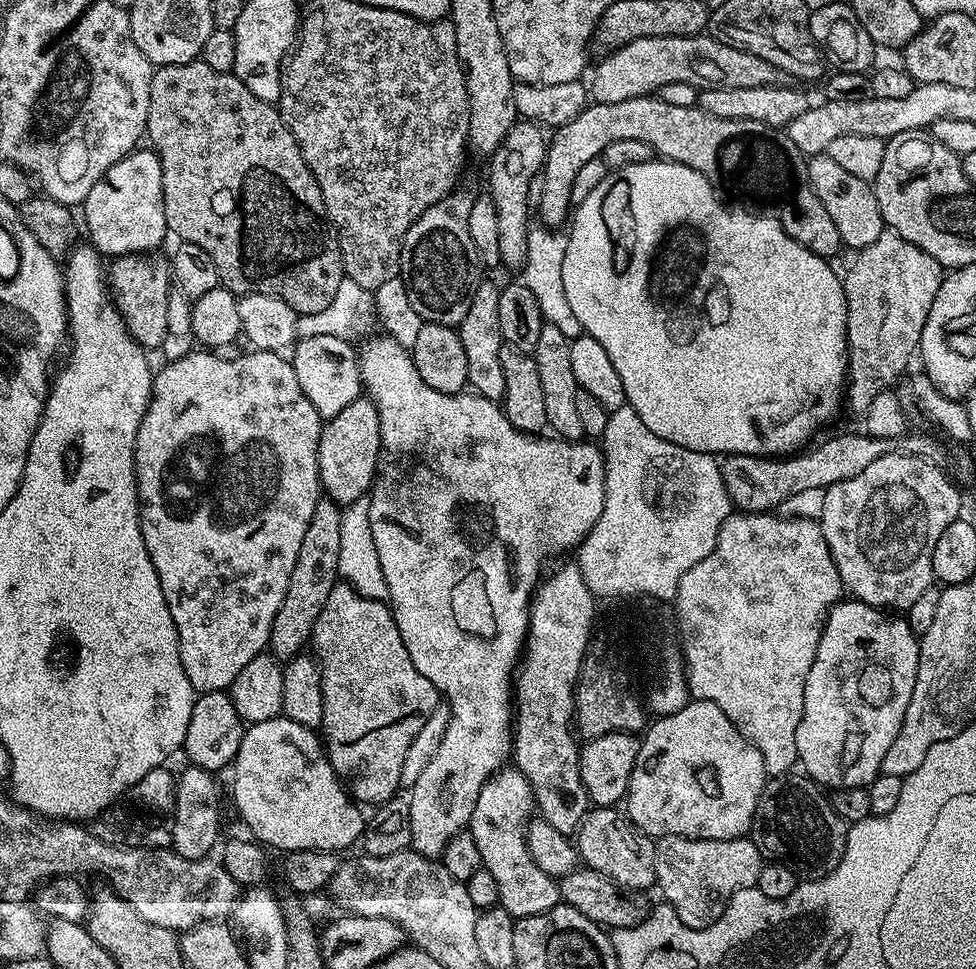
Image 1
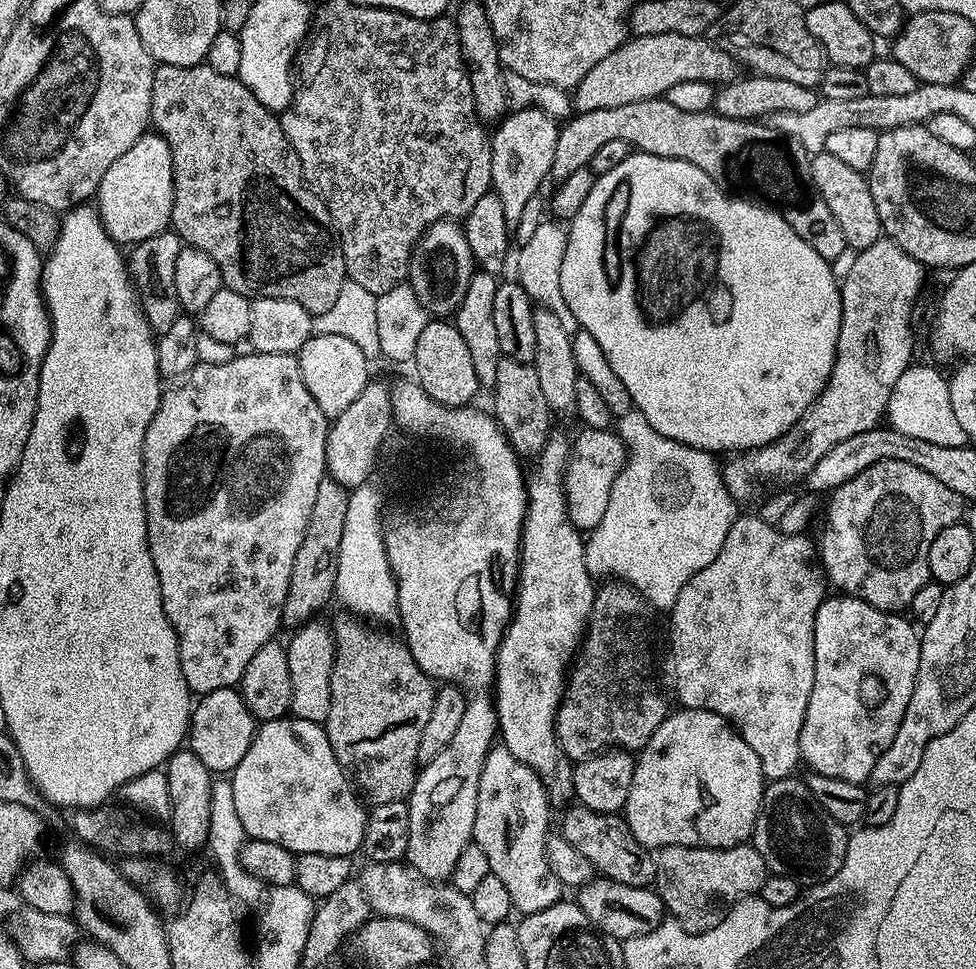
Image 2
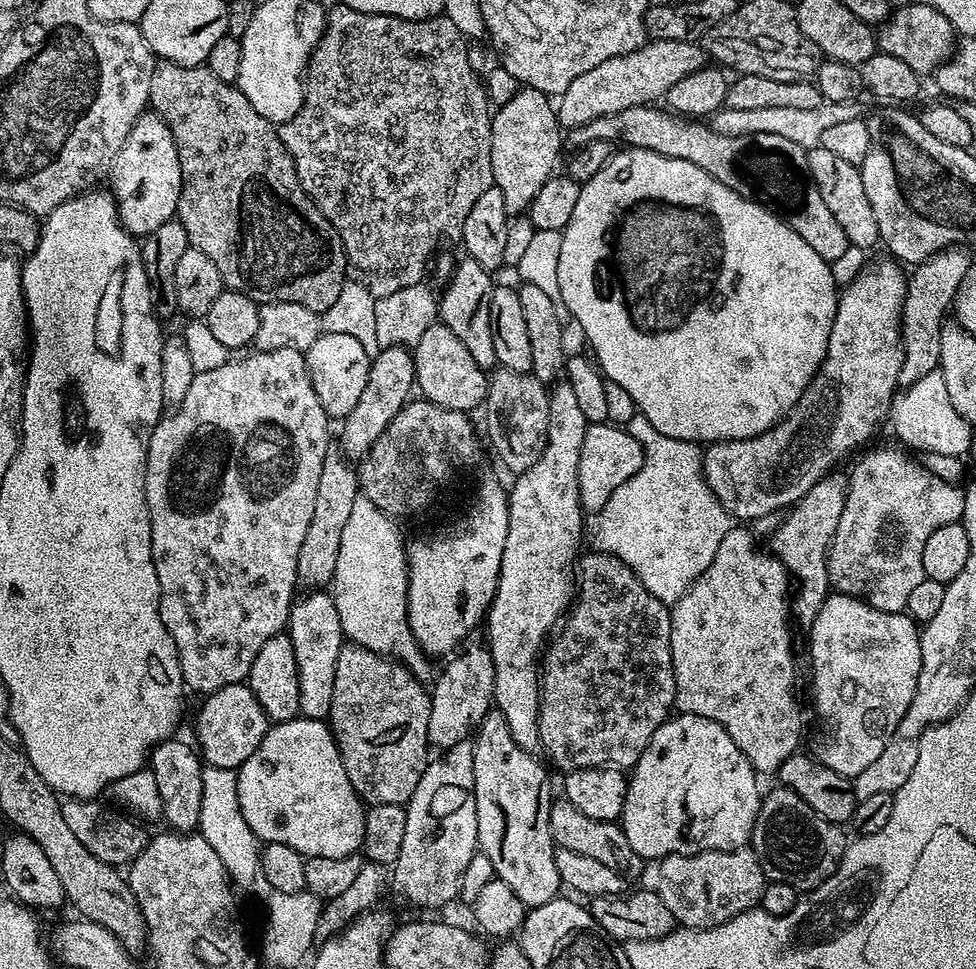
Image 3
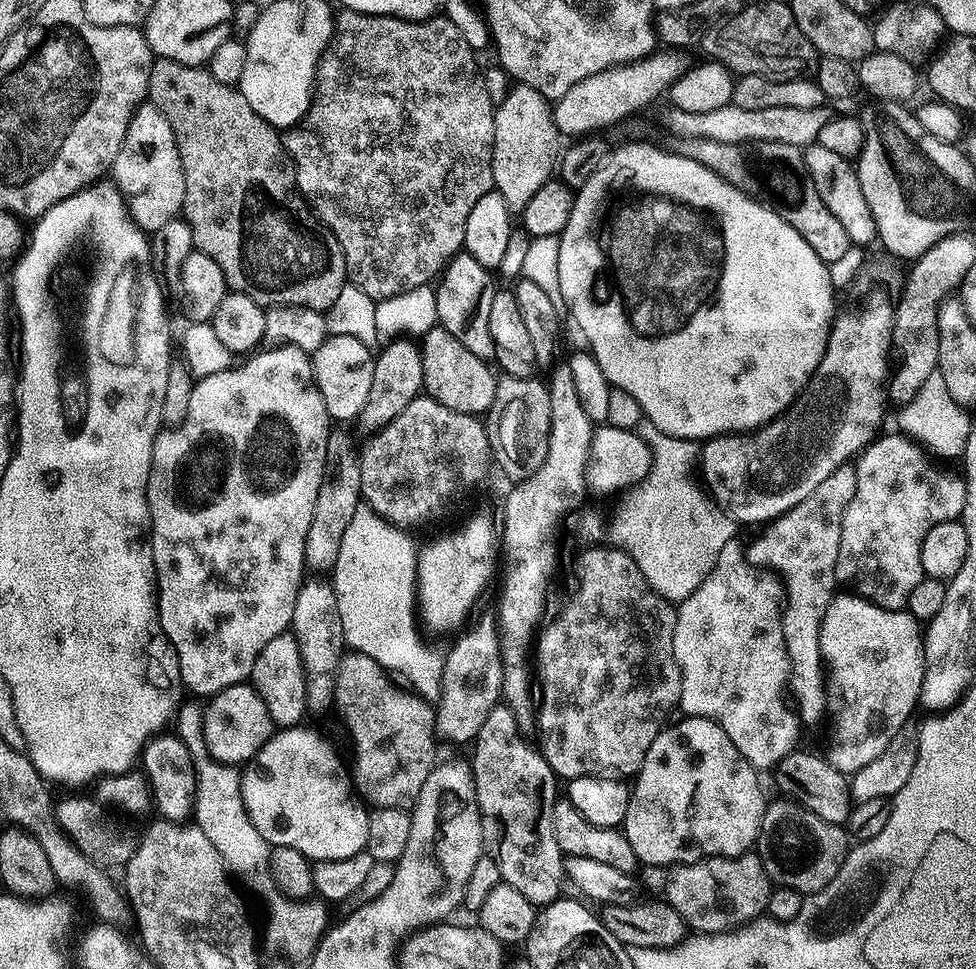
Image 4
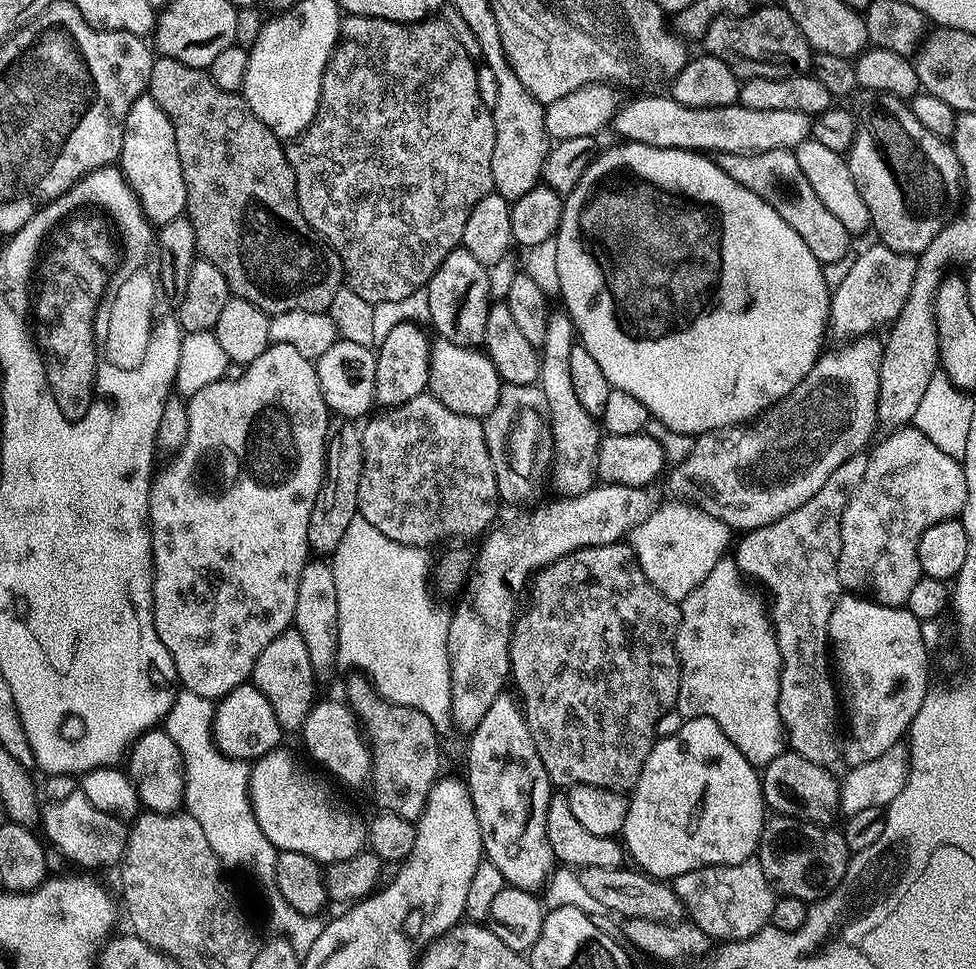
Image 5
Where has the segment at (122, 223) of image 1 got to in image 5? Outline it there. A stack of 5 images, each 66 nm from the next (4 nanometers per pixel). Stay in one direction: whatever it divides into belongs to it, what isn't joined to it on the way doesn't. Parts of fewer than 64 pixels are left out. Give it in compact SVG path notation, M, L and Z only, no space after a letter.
M150 95L139 96L134 106L130 106L130 114L126 114L118 166L139 196L144 212L153 225L174 222L174 218L185 215L188 195L182 162L178 162L176 131L162 106L158 106Z

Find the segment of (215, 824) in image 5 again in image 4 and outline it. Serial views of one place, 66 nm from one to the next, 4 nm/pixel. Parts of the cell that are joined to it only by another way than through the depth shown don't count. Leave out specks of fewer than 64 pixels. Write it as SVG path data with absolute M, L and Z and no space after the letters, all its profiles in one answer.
M181 703L174 717L175 724L175 735L188 748L196 776L196 796L192 802L194 823L202 830L202 834L206 834L206 838L210 838L210 843L214 845L214 850L218 850L229 873L237 881L243 880L250 889L252 885L260 884L260 876L264 876L268 869L270 845L266 838L262 838L262 834L258 834L258 830L254 830L254 822L250 822L246 814L240 785L241 769L218 762L208 752L204 744L204 713L201 705Z

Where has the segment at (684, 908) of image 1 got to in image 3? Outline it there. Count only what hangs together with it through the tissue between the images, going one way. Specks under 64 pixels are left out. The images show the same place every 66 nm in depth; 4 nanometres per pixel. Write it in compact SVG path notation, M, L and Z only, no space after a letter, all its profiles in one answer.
M751 847L733 852L703 852L693 856L666 856L659 861L662 902L670 906L677 925L688 930L713 928L739 912L748 912L759 905L766 877Z

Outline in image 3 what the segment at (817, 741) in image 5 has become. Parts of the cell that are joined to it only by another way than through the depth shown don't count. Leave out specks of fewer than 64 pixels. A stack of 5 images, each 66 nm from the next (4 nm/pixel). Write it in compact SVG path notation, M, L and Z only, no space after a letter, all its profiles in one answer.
M829 474L823 476L814 487L796 504L792 505L788 516L776 528L772 536L772 548L776 559L784 563L789 577L800 585L795 585L794 599L790 608L804 626L814 622L818 610L828 601L830 585L828 583L828 551L834 534L838 530L838 518L842 518L842 506L846 506L848 476Z

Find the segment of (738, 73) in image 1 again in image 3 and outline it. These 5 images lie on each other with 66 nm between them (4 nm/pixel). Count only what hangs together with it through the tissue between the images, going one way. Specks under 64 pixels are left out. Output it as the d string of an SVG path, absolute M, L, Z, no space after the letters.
M651 39L638 50L618 58L607 59L581 77L574 78L559 97L556 106L557 120L561 127L571 130L606 114L618 113L632 106L655 103L659 101L656 99L663 99L679 79L705 67L705 64L706 53L699 43Z

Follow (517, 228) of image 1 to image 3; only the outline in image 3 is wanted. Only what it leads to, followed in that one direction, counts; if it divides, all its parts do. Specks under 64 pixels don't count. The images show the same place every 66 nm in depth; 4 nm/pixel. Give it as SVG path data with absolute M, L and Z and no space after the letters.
M521 87L508 102L492 112L492 183L502 190L502 202L506 202L508 213L527 213L534 194L538 194L538 190L542 190L542 186L557 171L560 140L562 144L562 127L557 120L557 109L543 92Z

